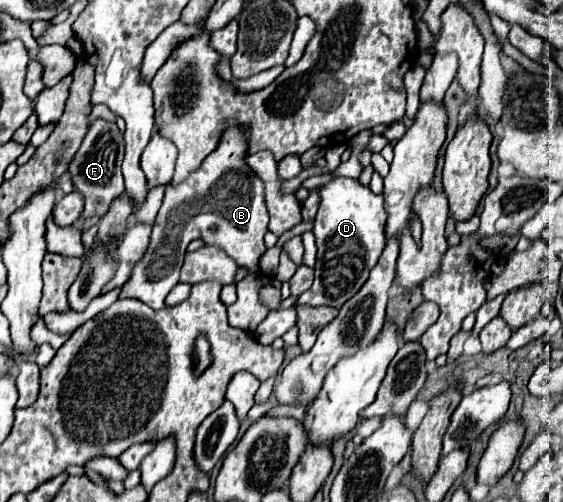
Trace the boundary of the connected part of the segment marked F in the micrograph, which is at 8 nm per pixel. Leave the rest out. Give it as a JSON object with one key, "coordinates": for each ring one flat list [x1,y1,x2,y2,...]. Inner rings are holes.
{"coordinates":[[94,120,78,154,74,156,74,160,70,164,70,176,72,176,74,188,86,200,82,218,104,216,110,208,112,198,118,198,120,194,124,194,124,178,122,178,122,170,120,170,122,160,124,160,124,138,122,138,122,132,118,130,118,126,112,122]]}

